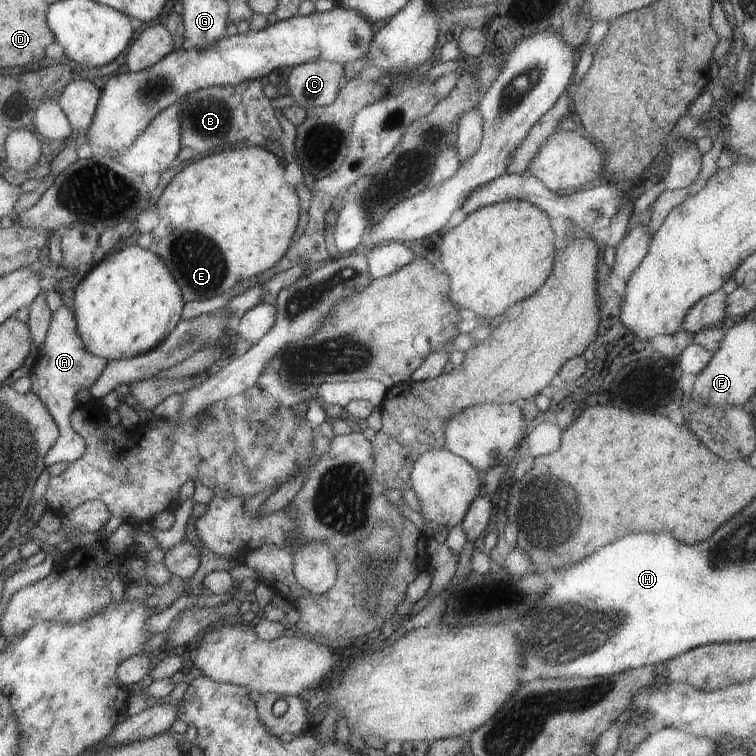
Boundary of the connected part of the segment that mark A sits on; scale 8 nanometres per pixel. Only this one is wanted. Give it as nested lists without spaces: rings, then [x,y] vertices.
[[[59,306],[55,312],[52,312],[47,332],[43,344],[40,348],[41,360],[39,364],[33,366],[31,374],[29,374],[30,391],[41,400],[41,404],[45,406],[45,410],[49,412],[49,416],[53,418],[58,428],[58,437],[55,444],[46,452],[44,456],[43,471],[39,474],[39,480],[36,480],[31,494],[43,494],[45,486],[47,486],[47,468],[56,462],[75,462],[77,458],[81,458],[85,444],[83,444],[81,436],[73,430],[69,418],[71,412],[80,407],[74,399],[77,391],[88,389],[97,377],[101,374],[101,370],[105,368],[106,360],[91,354],[85,350],[79,334],[76,330],[76,320],[73,313],[63,306]]]

